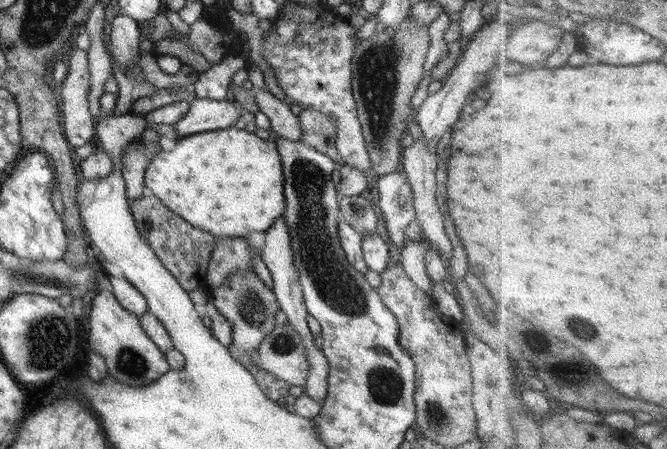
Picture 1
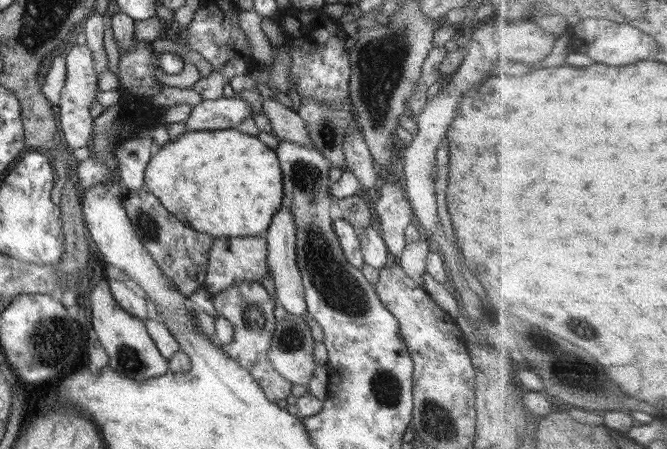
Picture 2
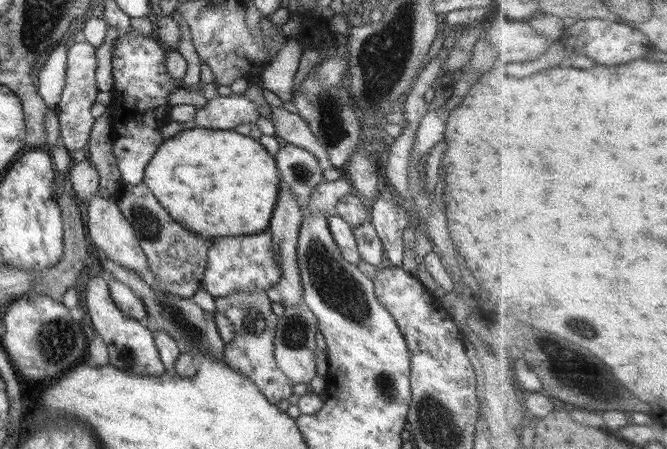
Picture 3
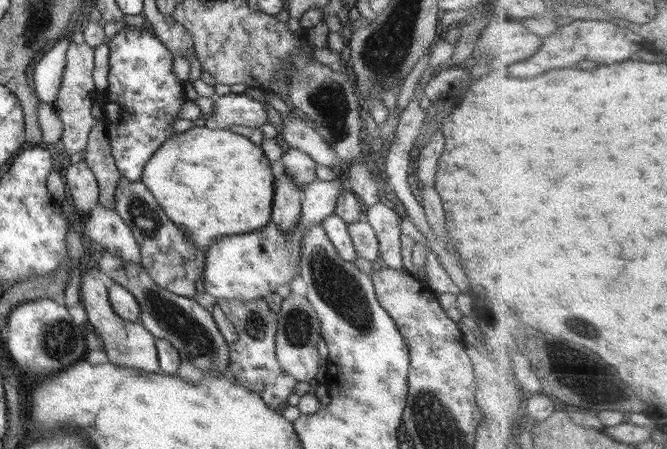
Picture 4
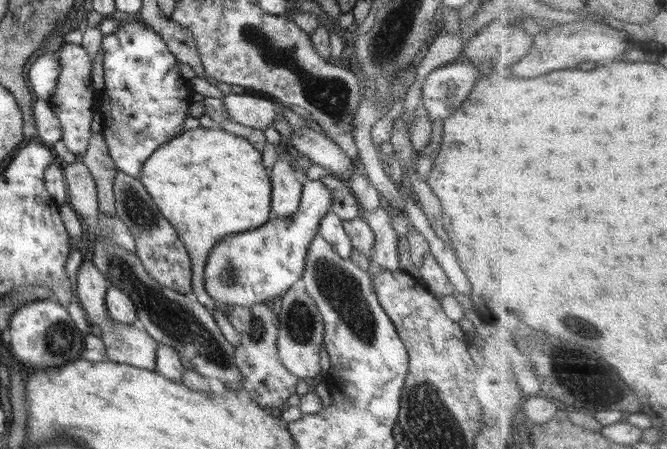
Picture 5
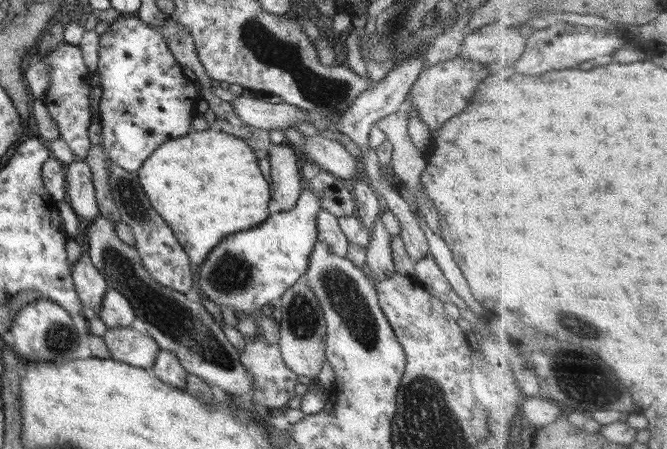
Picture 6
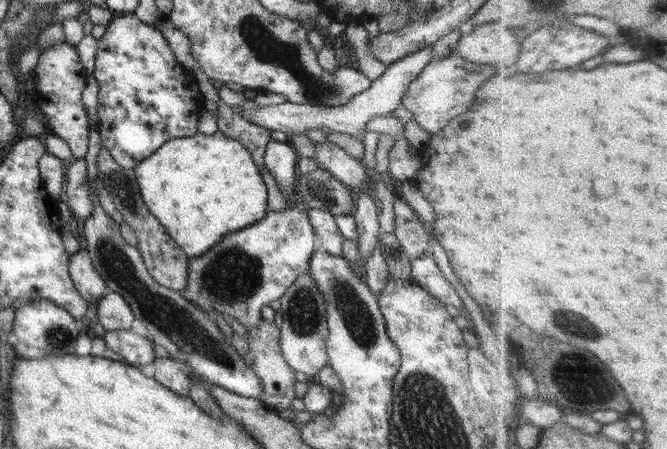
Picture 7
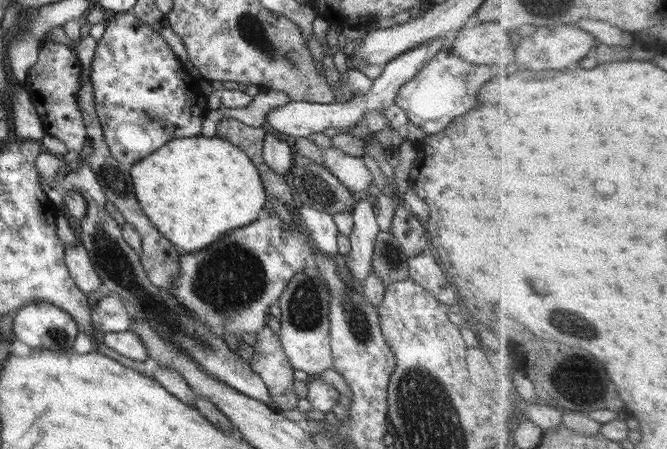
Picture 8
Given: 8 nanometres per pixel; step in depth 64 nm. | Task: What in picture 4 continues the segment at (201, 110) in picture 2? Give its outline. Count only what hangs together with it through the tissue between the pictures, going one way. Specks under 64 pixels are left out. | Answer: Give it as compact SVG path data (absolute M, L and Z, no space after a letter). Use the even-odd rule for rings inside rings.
M229 93L214 97L214 108L205 116L206 126L228 129L230 126L250 126L259 128L268 123L264 105L243 93Z

